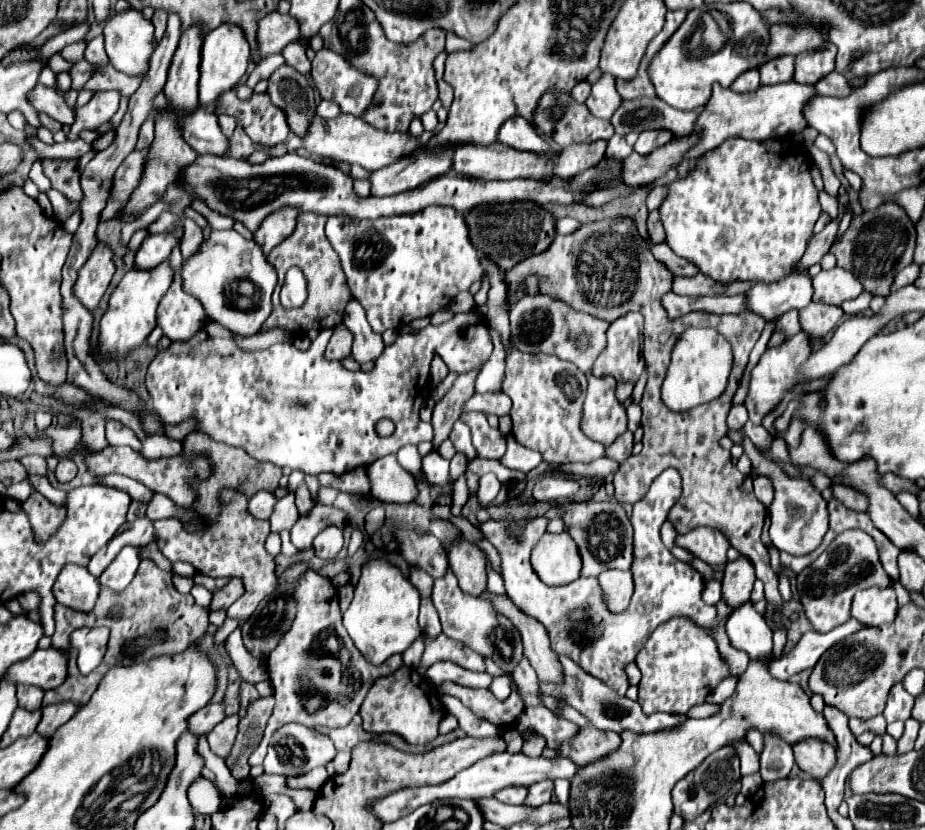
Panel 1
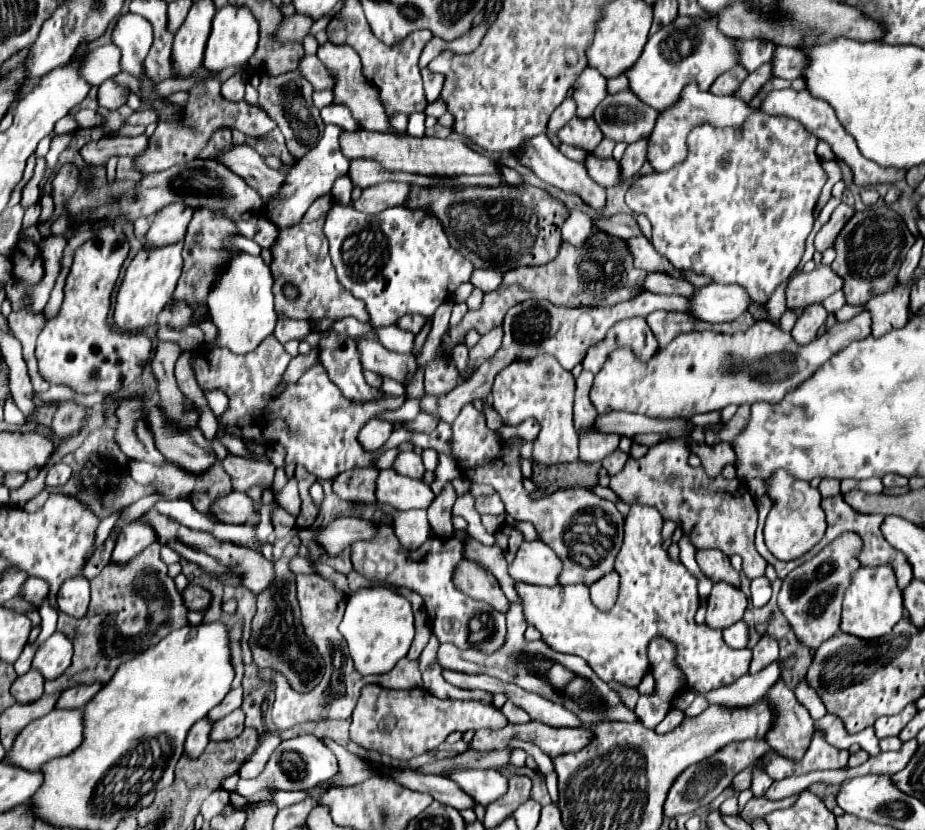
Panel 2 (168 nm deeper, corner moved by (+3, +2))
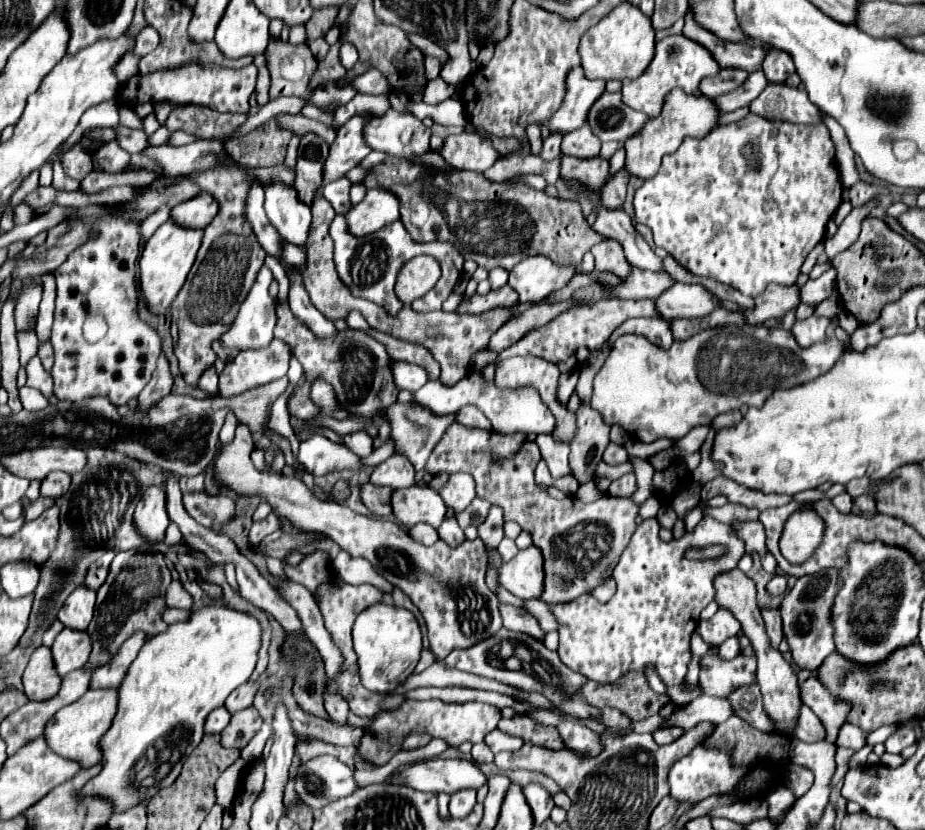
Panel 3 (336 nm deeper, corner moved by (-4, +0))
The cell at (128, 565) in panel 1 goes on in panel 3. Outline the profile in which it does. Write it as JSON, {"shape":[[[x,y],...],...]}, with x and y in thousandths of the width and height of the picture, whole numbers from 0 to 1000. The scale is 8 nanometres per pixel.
{"shape":[[[163,584],[152,596],[146,613],[146,635],[148,640],[161,649],[163,654],[172,654],[178,647],[178,637],[183,633],[181,613],[178,613],[178,587]]]}

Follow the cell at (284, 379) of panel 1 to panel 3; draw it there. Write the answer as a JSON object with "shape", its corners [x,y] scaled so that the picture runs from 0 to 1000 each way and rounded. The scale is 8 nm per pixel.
{"shape":[[[295,408],[286,420],[261,423],[243,440],[243,447],[237,454],[237,473],[241,478],[252,478],[304,457],[310,452],[315,430],[312,416],[302,408]]]}

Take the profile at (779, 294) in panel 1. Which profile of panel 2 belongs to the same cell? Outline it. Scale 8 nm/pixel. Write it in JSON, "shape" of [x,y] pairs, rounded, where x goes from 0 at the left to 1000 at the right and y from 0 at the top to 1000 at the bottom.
{"shape":[[[768,341],[750,353],[746,380],[768,389],[781,389],[809,377],[811,367],[811,355],[806,355],[802,346]]]}

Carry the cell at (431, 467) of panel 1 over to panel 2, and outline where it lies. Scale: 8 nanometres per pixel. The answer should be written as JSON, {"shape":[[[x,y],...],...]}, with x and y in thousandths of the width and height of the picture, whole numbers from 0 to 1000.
{"shape":[[[437,543],[435,548],[430,548],[430,553],[426,555],[426,565],[435,572],[445,575],[445,577],[456,577],[456,572],[461,567],[456,551],[448,543]]]}

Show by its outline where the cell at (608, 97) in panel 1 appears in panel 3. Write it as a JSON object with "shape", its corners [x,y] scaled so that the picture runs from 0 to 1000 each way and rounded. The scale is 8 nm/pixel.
{"shape":[[[619,81],[611,95],[611,122],[606,131],[594,141],[594,146],[585,146],[585,153],[591,153],[594,160],[615,160],[626,155],[635,146],[635,136],[645,117],[654,110],[654,98],[639,98],[630,90],[628,81]]]}

